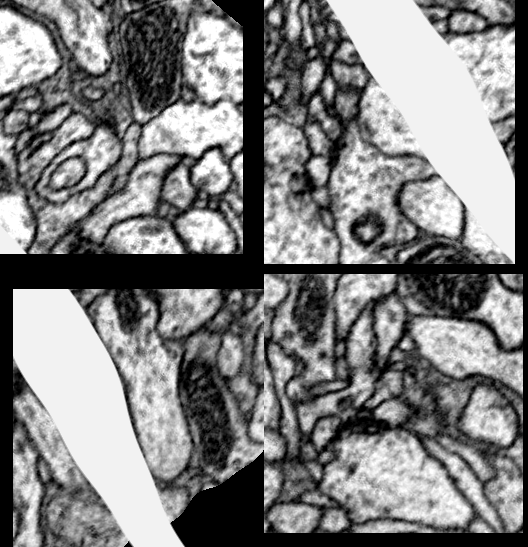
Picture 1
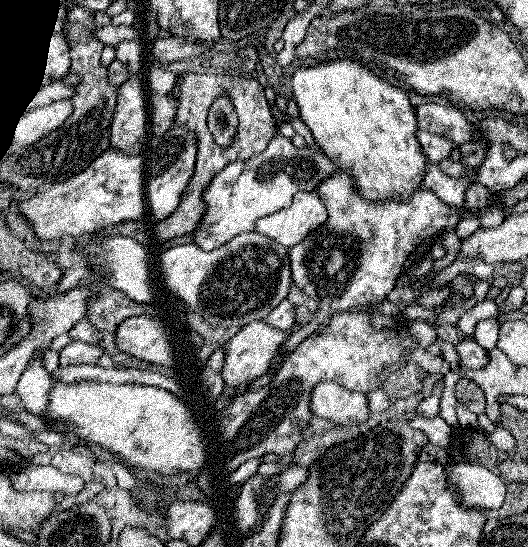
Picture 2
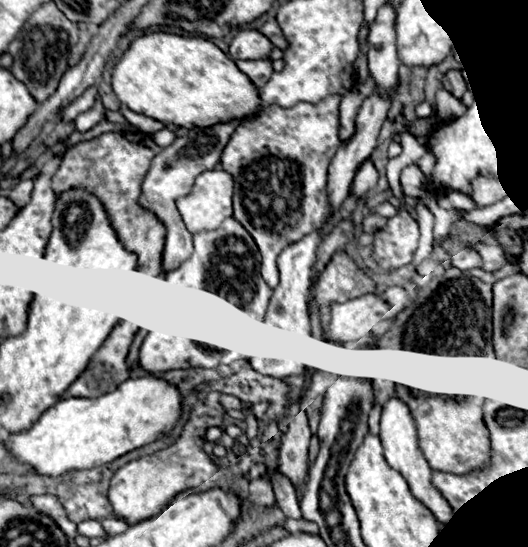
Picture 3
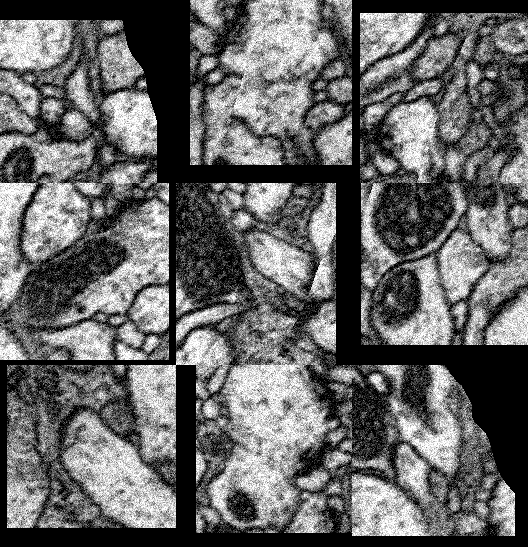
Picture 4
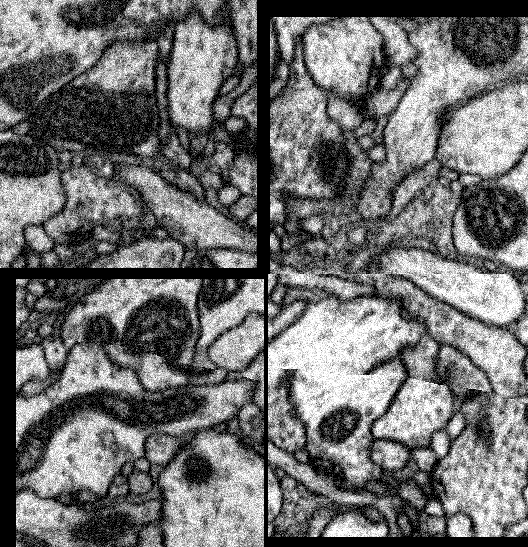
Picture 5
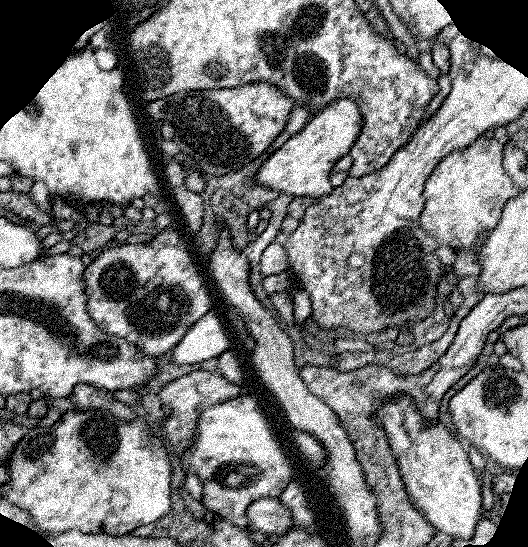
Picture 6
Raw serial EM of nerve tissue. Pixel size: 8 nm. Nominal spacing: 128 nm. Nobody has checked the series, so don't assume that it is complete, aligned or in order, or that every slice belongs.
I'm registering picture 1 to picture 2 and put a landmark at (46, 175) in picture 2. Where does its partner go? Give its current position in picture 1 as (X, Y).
(193, 404)

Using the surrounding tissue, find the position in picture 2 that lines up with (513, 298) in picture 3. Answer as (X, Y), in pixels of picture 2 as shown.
(431, 477)

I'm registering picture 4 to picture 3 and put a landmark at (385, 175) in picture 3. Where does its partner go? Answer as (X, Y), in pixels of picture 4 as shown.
(338, 465)

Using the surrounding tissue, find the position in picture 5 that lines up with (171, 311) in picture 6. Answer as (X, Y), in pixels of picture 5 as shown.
(161, 339)

